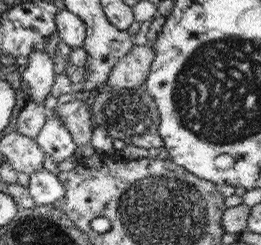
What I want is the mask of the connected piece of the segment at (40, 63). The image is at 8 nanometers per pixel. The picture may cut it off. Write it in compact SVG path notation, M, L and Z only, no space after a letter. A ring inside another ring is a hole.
M45 49L33 51L28 59L29 63L21 74L22 80L29 86L26 100L33 101L33 103L44 103L54 80L54 63L49 59Z

